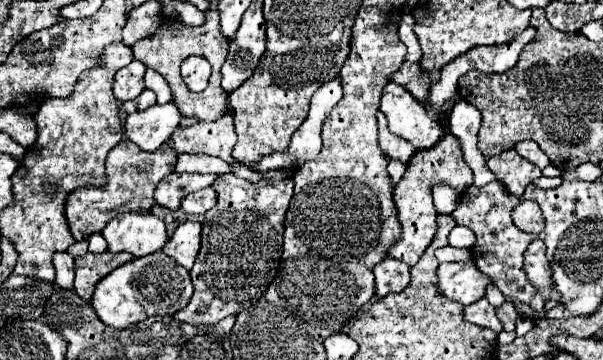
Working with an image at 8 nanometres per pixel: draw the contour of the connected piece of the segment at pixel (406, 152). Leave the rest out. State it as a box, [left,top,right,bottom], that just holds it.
[378,112,416,164]

